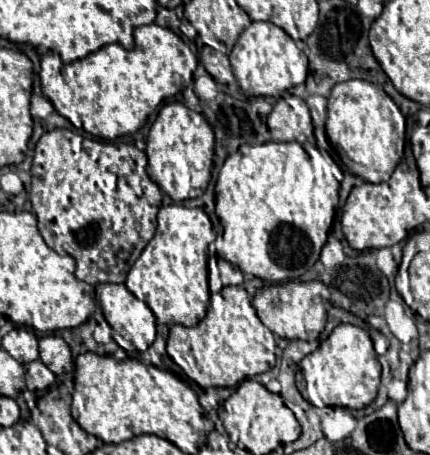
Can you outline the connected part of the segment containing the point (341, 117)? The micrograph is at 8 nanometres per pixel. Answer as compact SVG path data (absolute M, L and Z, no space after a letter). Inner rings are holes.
M350 79L334 85L328 97L325 130L348 171L368 183L382 183L390 179L402 160L405 145L412 133L406 117L384 93L384 89L361 79Z

